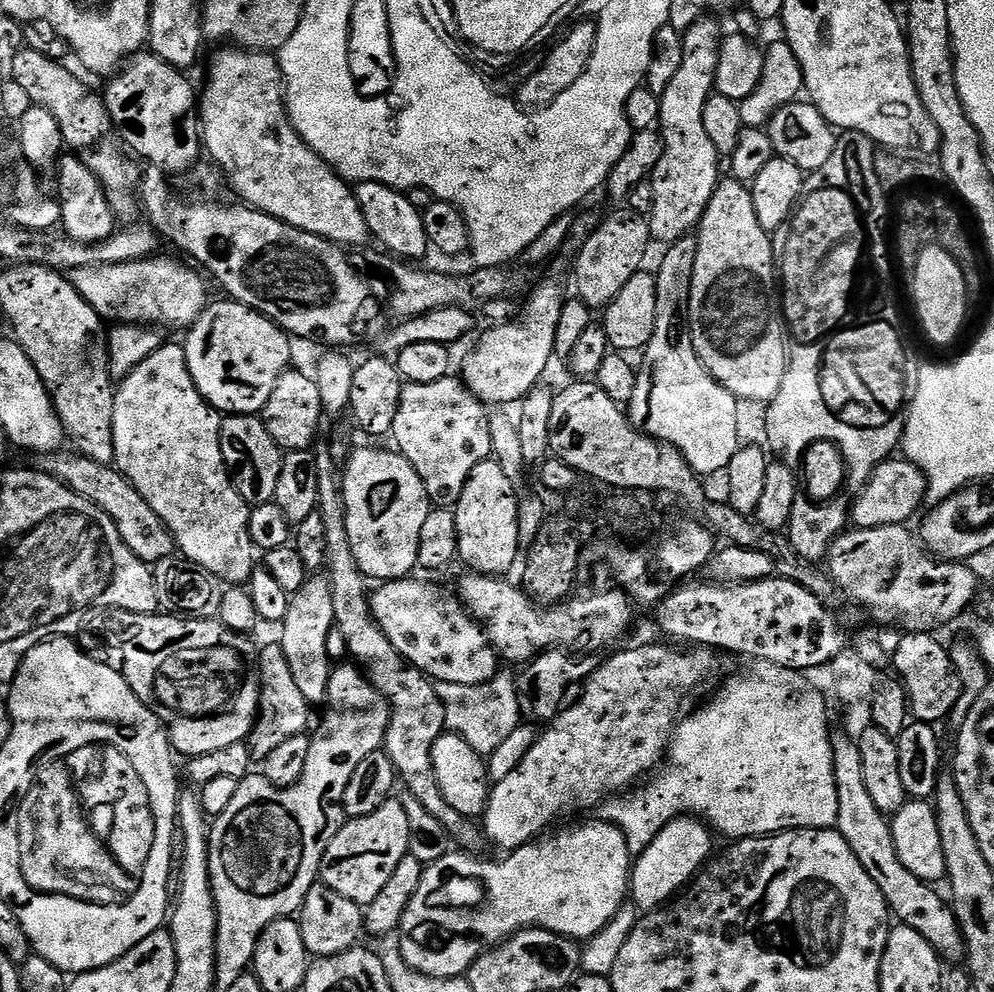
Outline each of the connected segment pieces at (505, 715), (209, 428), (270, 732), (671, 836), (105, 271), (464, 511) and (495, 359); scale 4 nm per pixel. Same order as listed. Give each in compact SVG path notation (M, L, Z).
M497 673L492 680L474 686L461 683L435 683L435 693L441 698L446 710L445 729L451 735L458 735L476 753L487 758L492 755L503 740L512 734L522 722L519 687L514 676Z
M165 342L158 350L154 350L154 354L150 354L150 358L146 358L146 362L142 362L136 367L126 379L119 381L114 395L116 398L114 402L114 467L116 471L122 473L131 482L134 490L138 490L138 494L142 494L142 498L146 498L150 510L154 510L154 514L158 514L158 518L162 518L162 522L171 530L172 537L176 539L179 555L183 556L185 560L210 570L210 574L214 574L219 580L223 580L225 585L247 585L252 576L252 571L258 566L258 550L252 544L250 530L248 529L250 505L241 498L238 490L233 486L232 476L222 458L221 413L217 412L212 405L206 403L202 394L194 386L194 378L190 378L190 370L183 347L179 343Z
M272 642L258 652L260 666L260 718L253 728L251 736L246 743L253 761L262 762L270 758L270 753L286 738L294 738L305 731L308 724L308 711L310 705L298 690L294 682L293 672L286 660L286 654L280 649L279 643Z
M682 816L669 822L658 838L646 846L642 855L635 857L630 881L631 903L644 914L663 908L677 893L687 888L695 880L697 872L708 863L714 852L712 839L713 833L703 820Z
M162 257L105 264L103 267L78 267L66 272L65 276L106 322L186 330L208 307L208 290L200 275Z
M489 458L480 463L470 474L466 482L466 490L462 490L462 498L458 498L455 506L456 525L458 526L458 557L459 563L465 564L468 570L481 576L503 577L516 564L516 555L522 552L518 542L518 498L514 494L514 485L510 478L506 478L506 473L502 471L502 466L494 458Z
M548 278L542 281L530 294L526 304L523 303L519 315L515 320L504 326L491 327L482 338L479 337L473 352L466 359L461 371L465 387L470 389L484 405L492 408L502 408L508 405L521 403L529 393L541 383L548 360L555 355L558 321L561 318L562 308L568 299L568 293L563 282L558 278Z

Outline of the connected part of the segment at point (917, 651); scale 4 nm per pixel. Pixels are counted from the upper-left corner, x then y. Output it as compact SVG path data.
M905 633L902 636L902 640L899 642L896 648L896 672L895 675L898 677L901 684L904 686L904 691L908 693L908 707L910 709L911 715L915 717L919 723L922 724L930 724L935 725L937 723L936 720L944 720L947 721L949 717L952 715L952 711L954 710L954 706L958 702L958 698L960 697L960 679L958 678L958 674L956 673L955 668L952 667L952 658L947 647L943 648L943 646L936 640L936 636L931 633Z

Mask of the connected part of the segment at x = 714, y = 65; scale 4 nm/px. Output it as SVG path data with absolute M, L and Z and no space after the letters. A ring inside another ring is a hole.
M711 15L702 17L698 22L694 22L694 26L690 27L682 35L684 41L682 42L682 66L674 74L674 79L670 82L670 86L666 86L666 90L661 94L660 104L661 104L661 114L658 123L658 131L664 143L664 149L662 150L661 161L658 162L656 168L653 170L650 180L654 186L654 210L652 215L647 217L648 228L652 232L652 240L658 242L661 240L661 245L667 246L675 242L675 240L682 240L685 236L695 233L700 226L700 220L704 216L704 211L706 206L710 202L710 198L714 194L717 184L720 183L722 179L722 173L720 173L720 163L722 163L722 157L718 150L714 150L714 142L710 142L710 138L706 134L706 125L702 122L702 113L706 111L706 102L714 94L714 89L716 87L716 75L718 74L718 54L722 50L722 41L724 40L725 33L720 32L719 19L713 18Z

